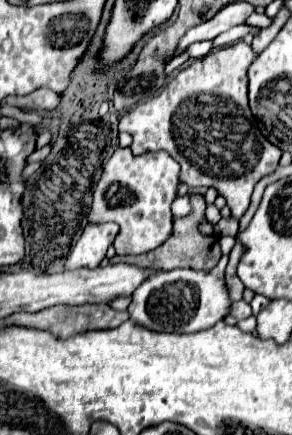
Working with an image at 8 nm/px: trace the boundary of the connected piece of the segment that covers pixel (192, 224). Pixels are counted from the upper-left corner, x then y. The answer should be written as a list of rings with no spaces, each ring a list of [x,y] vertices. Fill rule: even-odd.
[[[191,196],[191,206],[193,206],[193,214],[189,214],[185,218],[175,218],[171,236],[157,250],[151,250],[151,252],[139,254],[139,256],[113,256],[111,264],[125,262],[125,264],[135,264],[137,268],[155,268],[155,270],[175,270],[175,268],[211,270],[219,262],[219,258],[221,258],[219,242],[217,242],[215,236],[209,236],[209,238],[201,236],[201,232],[197,228],[199,220],[205,214],[205,200],[203,200],[203,196]]]

